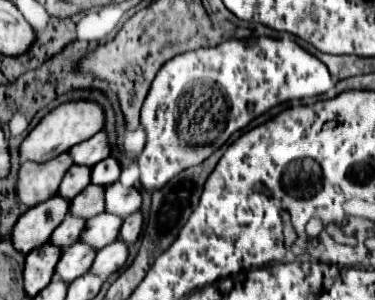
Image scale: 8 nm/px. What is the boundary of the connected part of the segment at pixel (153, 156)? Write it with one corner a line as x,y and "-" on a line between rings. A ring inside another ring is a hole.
260,37
256,41
226,41
220,43
218,47
208,47
208,49
196,49
196,51
188,51
184,55
178,55
174,59
170,59
156,75
146,101
142,105
142,113
140,113
140,125
146,131
146,145
142,155
138,157
138,167
140,167
140,185
152,193
156,189
162,189
172,177
176,177
178,173
182,173
186,167
194,167
198,163
202,163
204,159
210,157
210,153
218,147
222,147
226,143
226,139
234,133
244,129
250,121
254,121
256,117
264,115
268,109
294,101
294,99
308,99
308,97
318,97
326,91
330,91
334,87
334,81
330,77
330,73
326,71
326,67
322,65
320,59
316,59
314,55
306,53
296,41
284,37
284,39
270,39
270,37
-
200,79
212,79
228,97
230,103
230,117
226,123
226,129
216,137
216,141
210,141
204,145
198,143
198,131
192,133
192,129
184,129
182,131
182,121
178,121
178,103
180,103
180,95
186,93
186,89
192,87
192,81
200,83

